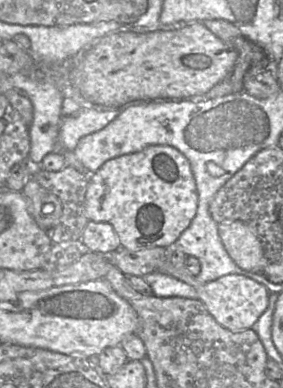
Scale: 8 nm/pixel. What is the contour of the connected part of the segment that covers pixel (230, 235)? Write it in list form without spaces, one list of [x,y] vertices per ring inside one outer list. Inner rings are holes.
[[[242,221],[221,223],[218,234],[228,255],[241,269],[261,274],[267,265],[255,230]]]

